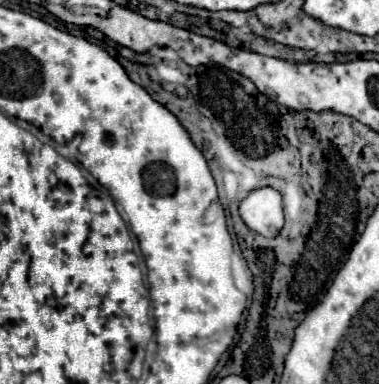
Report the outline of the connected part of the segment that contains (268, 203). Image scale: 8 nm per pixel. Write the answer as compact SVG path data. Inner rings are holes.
M273 188L253 190L239 206L243 222L261 236L277 236L283 228L283 208L281 194Z

